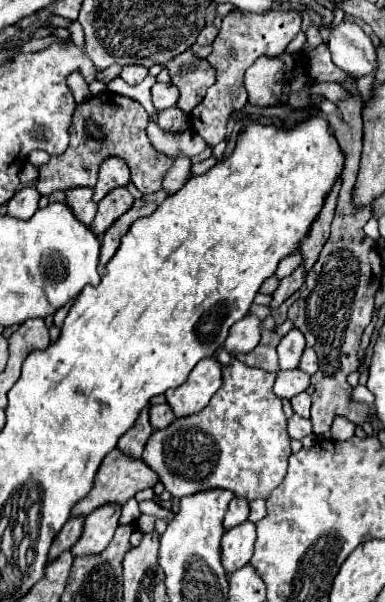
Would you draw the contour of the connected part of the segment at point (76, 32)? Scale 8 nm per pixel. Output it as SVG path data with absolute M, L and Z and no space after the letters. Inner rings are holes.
M77 20L72 22L69 25L68 30L71 34L71 39L73 43L79 47L83 47L85 44L85 38L84 38L84 32L80 23Z

